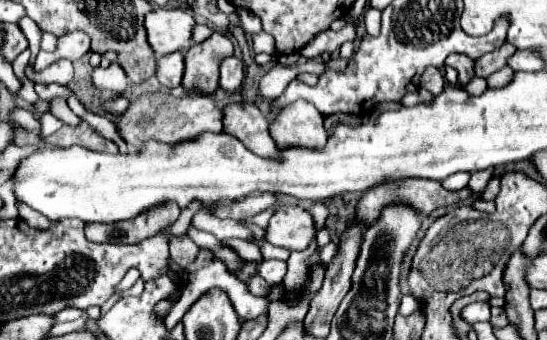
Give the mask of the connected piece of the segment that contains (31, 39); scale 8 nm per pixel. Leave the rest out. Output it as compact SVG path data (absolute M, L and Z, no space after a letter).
M23 17L23 19L19 21L19 27L21 27L21 31L23 31L25 37L27 37L29 49L31 49L29 64L33 66L37 53L41 51L41 49L39 49L39 41L41 41L43 31L39 31L39 27L37 27L29 17Z

